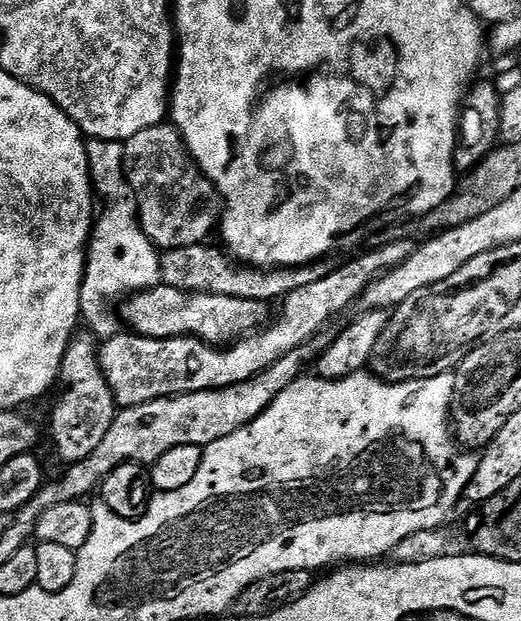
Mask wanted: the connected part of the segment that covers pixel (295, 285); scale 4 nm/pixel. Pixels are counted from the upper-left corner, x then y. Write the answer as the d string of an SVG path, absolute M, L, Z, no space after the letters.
M188 242L183 246L167 249L160 257L162 283L183 292L280 302L294 290L302 290L302 286L311 286L312 283L326 278L326 274L330 274L334 267L333 261L325 258L311 264L301 264L299 268L257 268L237 262L223 247L211 248L210 244Z

